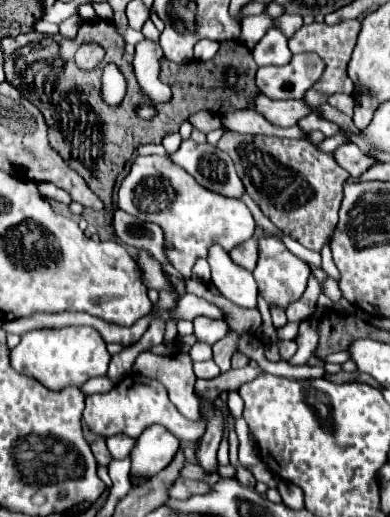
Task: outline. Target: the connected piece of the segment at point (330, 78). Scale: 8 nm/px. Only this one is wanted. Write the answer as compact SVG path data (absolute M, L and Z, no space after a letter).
M353 19L353 21L341 21L337 25L327 25L327 23L311 23L311 25L303 25L291 39L289 39L289 49L295 53L307 53L307 51L315 51L323 63L325 63L325 71L321 75L321 79L305 93L303 101L311 107L321 107L327 103L327 97L331 97L333 93L347 93L347 95L355 95L355 85L351 83L349 75L347 75L347 65L351 61L351 51L355 47L355 39L359 35L359 27L361 21Z

